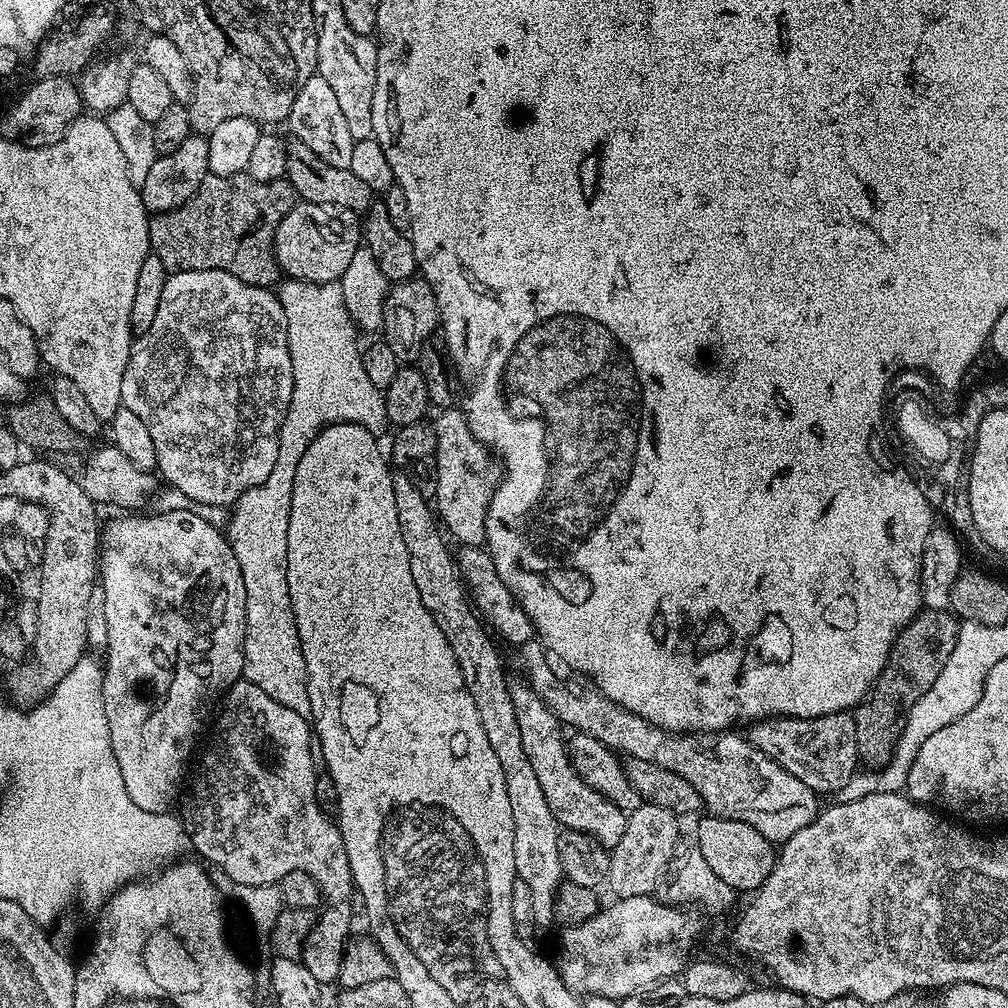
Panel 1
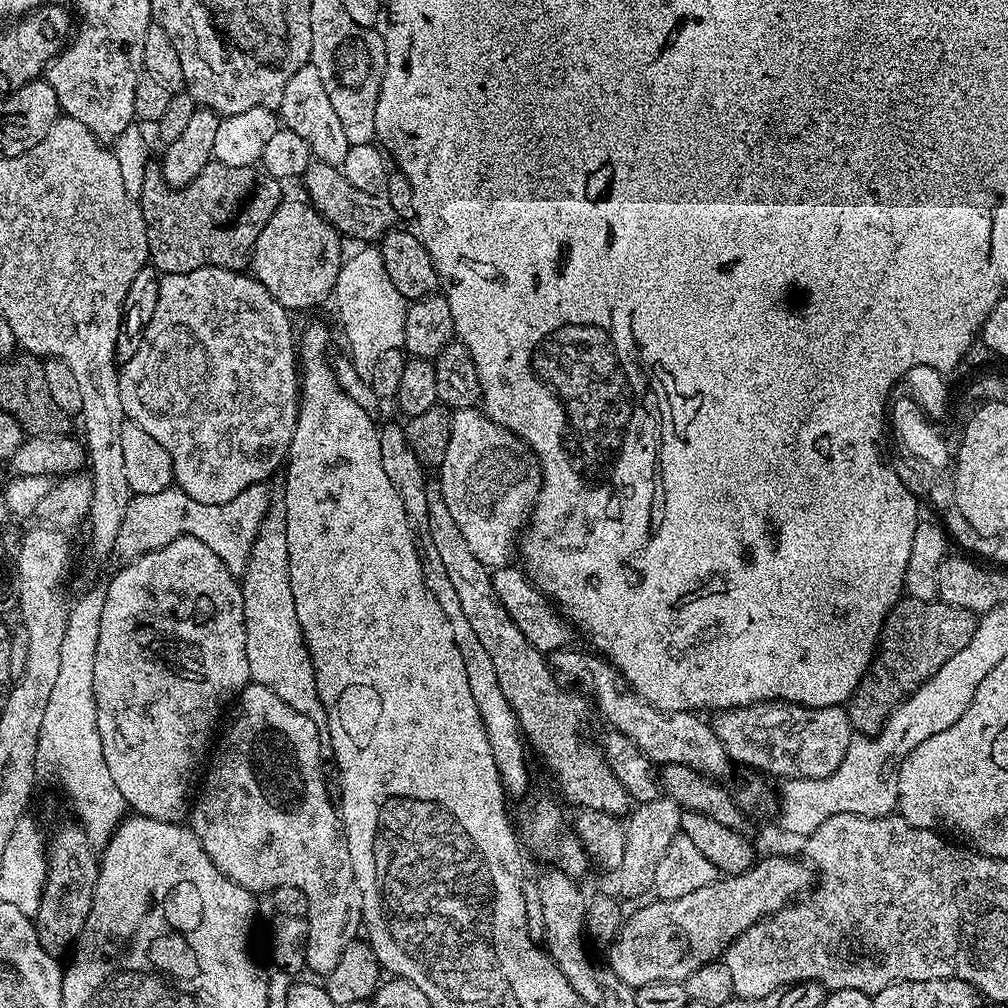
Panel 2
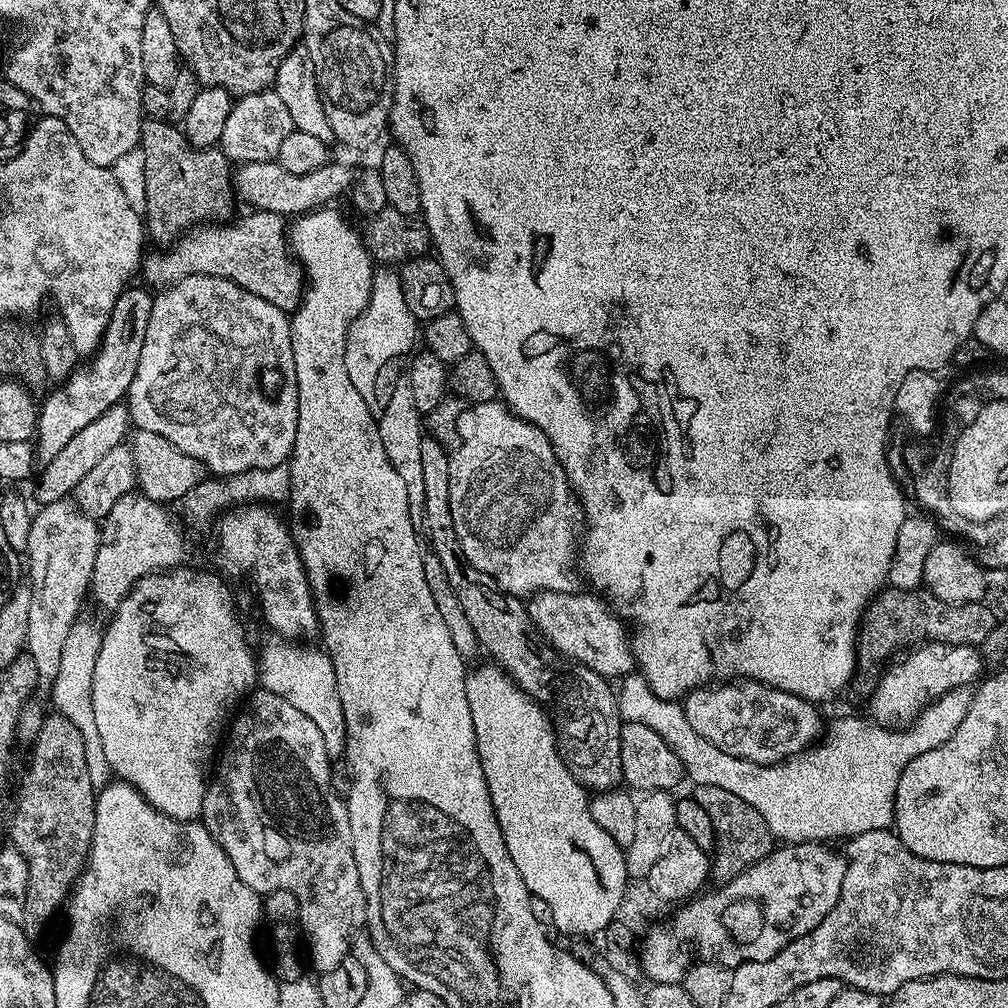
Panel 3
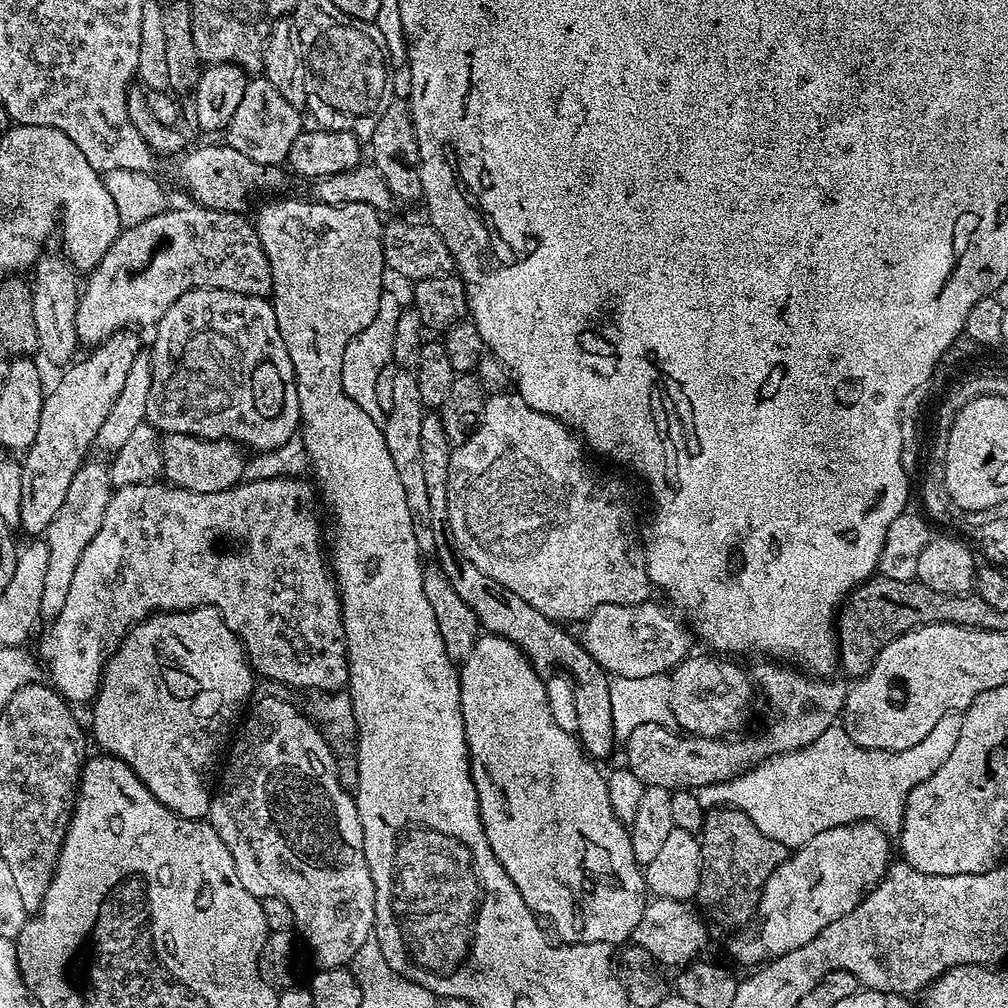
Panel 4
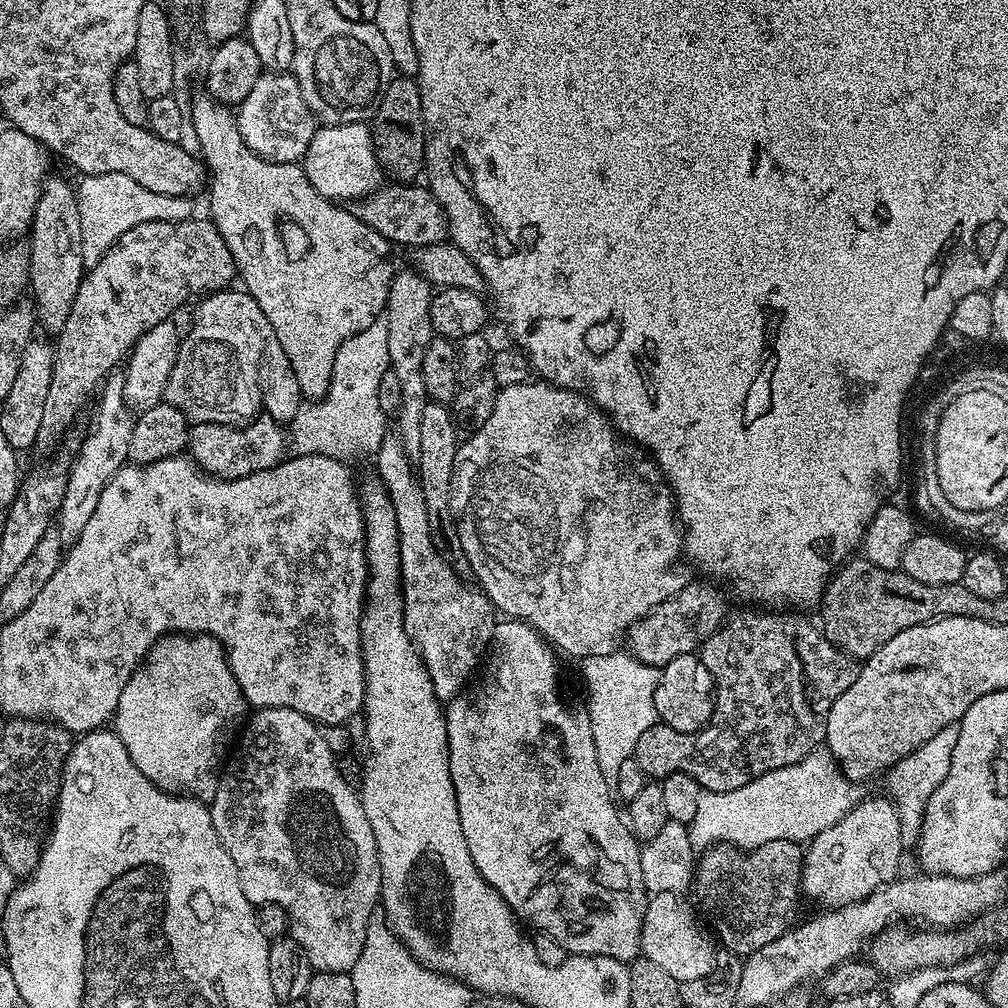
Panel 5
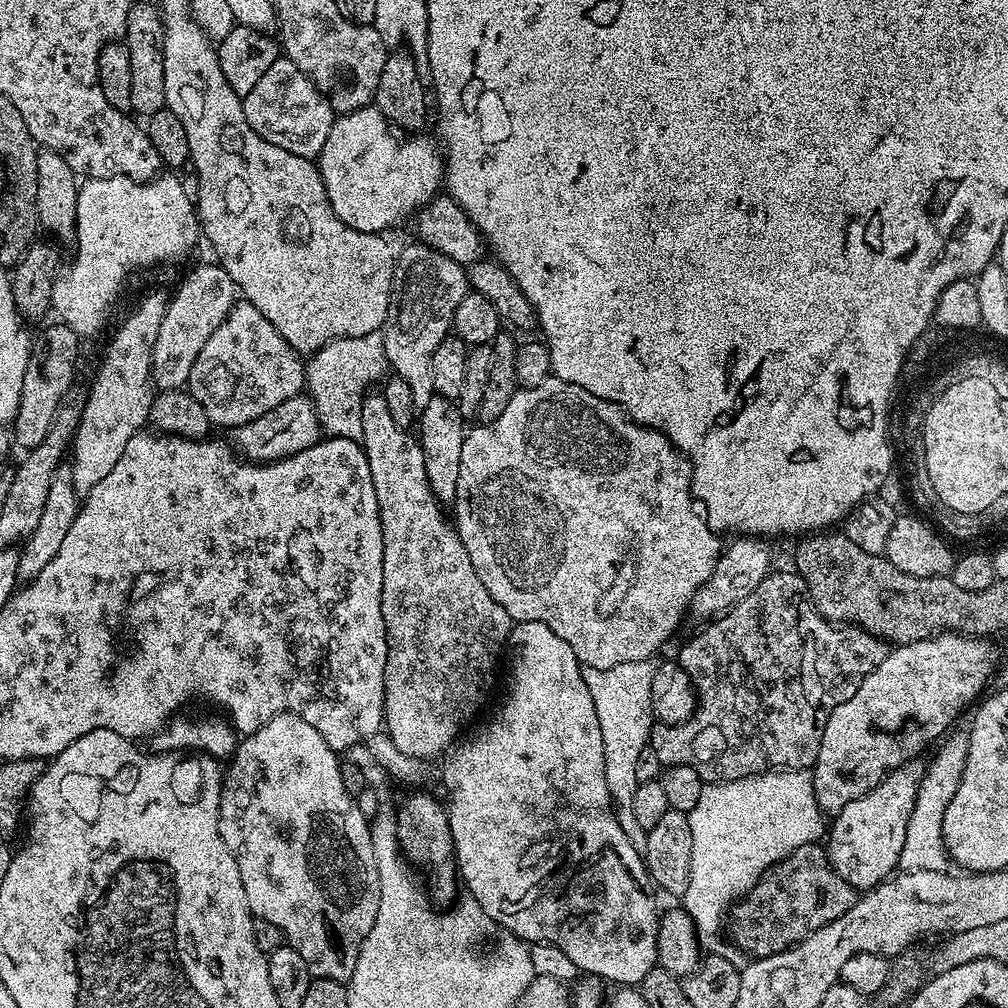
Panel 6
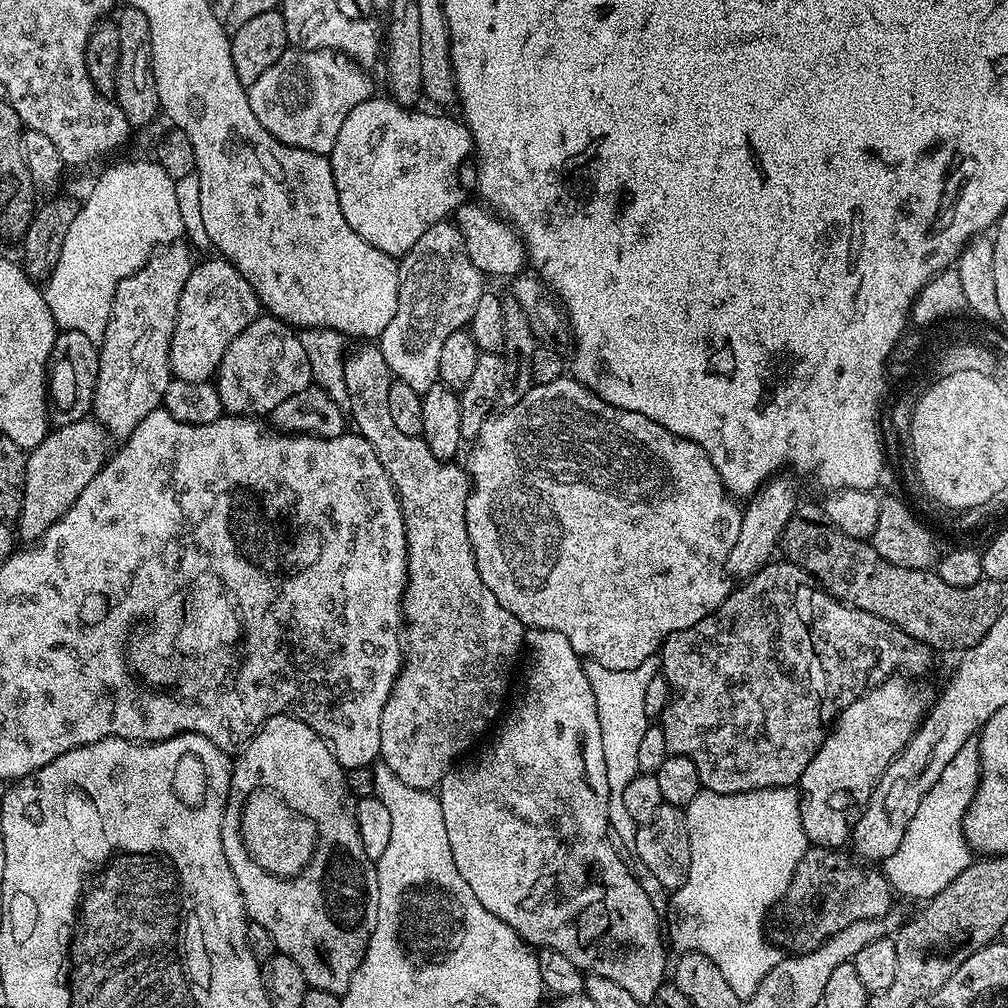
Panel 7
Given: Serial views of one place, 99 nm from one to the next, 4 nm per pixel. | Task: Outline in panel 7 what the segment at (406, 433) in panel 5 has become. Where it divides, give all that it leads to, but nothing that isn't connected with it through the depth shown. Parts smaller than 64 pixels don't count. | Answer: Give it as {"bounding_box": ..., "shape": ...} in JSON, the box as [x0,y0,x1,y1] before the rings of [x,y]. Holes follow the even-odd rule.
{"bounding_box":[378,219,486,392],"shape":[[[451,219],[440,220],[410,250],[398,260],[398,306],[394,310],[394,318],[390,318],[390,326],[382,330],[378,338],[378,347],[386,366],[395,379],[406,382],[415,392],[430,390],[440,378],[438,361],[442,355],[442,346],[450,334],[461,331],[472,321],[474,306],[478,306],[478,298],[486,290],[486,276],[481,273],[467,256],[463,244],[463,234]]]}

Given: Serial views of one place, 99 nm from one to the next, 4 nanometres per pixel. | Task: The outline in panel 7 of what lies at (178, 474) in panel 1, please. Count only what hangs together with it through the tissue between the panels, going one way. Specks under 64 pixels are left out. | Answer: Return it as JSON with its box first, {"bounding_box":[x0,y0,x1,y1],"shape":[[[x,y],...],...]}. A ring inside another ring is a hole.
{"bounding_box":[214,314,313,418],"shape":[[[261,314],[254,322],[250,322],[250,326],[246,326],[246,330],[242,330],[242,334],[234,338],[234,342],[230,342],[216,368],[214,383],[225,413],[233,416],[264,418],[276,409],[278,402],[286,402],[286,398],[294,398],[298,390],[306,390],[306,386],[313,383],[310,358],[306,358],[306,350],[302,346],[299,335],[289,325],[283,320],[276,319],[275,316]]]}

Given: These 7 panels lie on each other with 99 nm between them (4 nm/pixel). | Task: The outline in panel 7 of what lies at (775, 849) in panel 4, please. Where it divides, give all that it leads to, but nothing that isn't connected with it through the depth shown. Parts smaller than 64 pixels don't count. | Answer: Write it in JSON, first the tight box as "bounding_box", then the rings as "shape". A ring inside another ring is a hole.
{"bounding_box":[771,846,894,954],"shape":[[[809,846],[806,854],[802,854],[802,862],[798,862],[798,866],[794,870],[794,878],[779,905],[780,924],[774,925],[773,928],[771,925],[771,939],[781,949],[792,954],[813,952],[818,946],[825,944],[831,936],[838,934],[838,930],[846,930],[846,926],[854,926],[854,922],[880,920],[883,912],[892,904],[894,889],[888,883],[887,875],[883,871],[880,873],[876,868],[879,867],[869,866],[867,863],[853,858],[844,850]]]}

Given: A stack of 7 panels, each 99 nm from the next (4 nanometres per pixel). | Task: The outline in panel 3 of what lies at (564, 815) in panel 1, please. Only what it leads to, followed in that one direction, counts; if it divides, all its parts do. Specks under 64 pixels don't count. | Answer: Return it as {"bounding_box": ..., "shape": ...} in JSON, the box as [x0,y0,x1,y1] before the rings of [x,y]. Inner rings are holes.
{"bounding_box":[422,435,624,793],"shape":[[[425,435],[422,442],[422,483],[426,489],[426,502],[422,523],[428,527],[428,540],[430,551],[438,554],[438,562],[442,562],[442,570],[446,570],[446,578],[458,602],[462,602],[462,610],[466,610],[466,619],[470,626],[474,626],[474,634],[478,638],[480,648],[488,651],[493,661],[499,664],[513,682],[533,700],[544,702],[547,696],[556,692],[556,700],[560,703],[560,724],[558,720],[558,743],[560,757],[566,762],[570,774],[574,774],[576,781],[582,787],[593,793],[606,792],[609,788],[621,787],[624,775],[622,774],[622,742],[620,741],[620,701],[614,688],[611,688],[609,677],[590,670],[585,664],[576,660],[569,660],[556,651],[543,636],[537,632],[534,622],[530,618],[525,601],[519,596],[506,592],[478,566],[474,566],[462,554],[462,542],[458,542],[454,530],[454,518],[450,514],[450,462],[448,461],[449,449],[443,448],[433,436]]]}

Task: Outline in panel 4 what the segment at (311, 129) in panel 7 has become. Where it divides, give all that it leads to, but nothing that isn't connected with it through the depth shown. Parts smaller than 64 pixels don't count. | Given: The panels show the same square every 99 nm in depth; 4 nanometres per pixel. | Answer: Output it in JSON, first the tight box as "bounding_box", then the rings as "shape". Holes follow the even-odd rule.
{"bounding_box":[226,79,302,165],"shape":[[[249,79],[238,111],[228,123],[226,142],[234,150],[238,150],[238,154],[254,158],[254,162],[283,165],[290,154],[290,146],[294,146],[294,138],[298,138],[302,130],[300,115],[302,116],[301,109],[290,106],[290,102],[286,102],[286,98],[282,98],[282,94],[274,90],[269,80]]]}

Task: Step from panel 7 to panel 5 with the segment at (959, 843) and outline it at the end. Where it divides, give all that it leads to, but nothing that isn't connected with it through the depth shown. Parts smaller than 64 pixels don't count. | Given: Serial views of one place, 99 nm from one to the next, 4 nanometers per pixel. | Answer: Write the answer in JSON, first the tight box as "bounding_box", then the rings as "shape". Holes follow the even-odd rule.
{"bounding_box":[887,724,958,849],"shape":[[[955,724],[946,726],[930,738],[918,750],[914,750],[906,758],[902,758],[894,767],[888,769],[887,795],[896,807],[896,813],[902,826],[902,842],[905,849],[915,849],[917,840],[920,839],[922,830],[922,818],[926,810],[926,802],[930,802],[930,794],[938,790],[938,786],[950,774],[950,758],[954,758],[954,746],[958,743],[958,727]]]}

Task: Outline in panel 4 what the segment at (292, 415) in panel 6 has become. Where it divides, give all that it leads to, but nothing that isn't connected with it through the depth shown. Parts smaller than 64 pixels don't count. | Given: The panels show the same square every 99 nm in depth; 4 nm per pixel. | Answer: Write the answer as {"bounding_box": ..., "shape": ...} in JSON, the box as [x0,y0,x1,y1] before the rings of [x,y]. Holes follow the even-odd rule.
{"bounding_box":[160,432,246,494],"shape":[[[169,432],[161,439],[160,445],[164,459],[163,479],[176,488],[194,490],[198,494],[214,494],[244,480],[246,452],[233,440],[203,440],[190,434]]]}

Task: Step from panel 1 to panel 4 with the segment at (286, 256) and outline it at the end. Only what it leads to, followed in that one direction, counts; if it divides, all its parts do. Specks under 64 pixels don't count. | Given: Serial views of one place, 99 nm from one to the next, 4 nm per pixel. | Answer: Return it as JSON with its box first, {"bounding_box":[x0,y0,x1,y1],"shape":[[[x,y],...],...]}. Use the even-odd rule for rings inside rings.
{"bounding_box":[76,207,272,346],"shape":[[[169,207],[154,218],[146,218],[146,222],[133,224],[121,231],[120,237],[102,254],[102,262],[98,262],[91,272],[87,273],[82,284],[80,301],[76,307],[76,339],[81,345],[95,346],[110,334],[123,328],[148,324],[155,326],[186,294],[195,288],[213,288],[214,290],[230,290],[234,294],[247,296],[272,295],[272,267],[266,258],[266,250],[256,233],[256,225],[247,215],[238,212],[223,212],[213,208]]]}

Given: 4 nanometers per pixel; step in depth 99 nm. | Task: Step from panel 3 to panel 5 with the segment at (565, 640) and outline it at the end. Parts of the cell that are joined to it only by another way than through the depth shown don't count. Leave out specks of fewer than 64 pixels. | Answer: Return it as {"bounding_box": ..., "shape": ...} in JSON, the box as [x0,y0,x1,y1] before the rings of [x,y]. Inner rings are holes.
{"bounding_box":[626,582,728,670],"shape":[[[695,582],[685,584],[679,596],[674,596],[672,599],[662,602],[649,616],[642,618],[633,628],[629,628],[626,637],[627,651],[637,660],[649,664],[653,670],[660,670],[663,669],[665,664],[674,662],[674,658],[678,658],[682,654],[693,654],[703,648],[710,637],[722,627],[726,619],[724,611],[727,610],[728,604],[724,601],[723,594],[719,592],[721,589],[715,583],[700,583],[704,584],[695,584]]]}

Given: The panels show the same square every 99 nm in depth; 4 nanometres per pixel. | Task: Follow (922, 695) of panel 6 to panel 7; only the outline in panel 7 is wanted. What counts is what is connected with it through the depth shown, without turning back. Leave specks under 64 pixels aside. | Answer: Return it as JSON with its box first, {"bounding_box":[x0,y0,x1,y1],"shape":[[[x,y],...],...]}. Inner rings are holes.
{"bounding_box":[798,674,926,850],"shape":[[[893,674],[888,679],[881,681],[876,687],[869,687],[867,691],[861,693],[857,699],[846,706],[845,709],[839,712],[834,723],[831,725],[830,731],[825,735],[822,746],[814,754],[814,758],[810,762],[810,766],[806,766],[806,770],[801,774],[798,781],[798,791],[800,793],[800,817],[802,818],[802,830],[806,830],[809,841],[817,848],[834,848],[837,850],[843,849],[849,843],[852,835],[852,826],[856,823],[856,819],[861,814],[860,807],[870,798],[870,794],[874,790],[874,786],[880,780],[880,776],[886,770],[886,766],[890,766],[890,762],[899,752],[906,746],[906,742],[910,742],[913,734],[919,730],[920,721],[926,715],[926,700],[916,693],[916,688],[911,684],[913,682],[907,675]]]}

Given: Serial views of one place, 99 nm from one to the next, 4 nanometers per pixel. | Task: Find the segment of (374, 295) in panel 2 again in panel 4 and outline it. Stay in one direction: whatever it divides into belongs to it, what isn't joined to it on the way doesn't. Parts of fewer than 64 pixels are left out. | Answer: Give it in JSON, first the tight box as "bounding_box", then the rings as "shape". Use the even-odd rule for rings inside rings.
{"bounding_box":[342,294,402,425],"shape":[[[391,294],[381,296],[378,302],[378,314],[374,314],[374,322],[370,322],[366,330],[354,334],[354,338],[350,338],[346,346],[346,354],[342,354],[342,386],[346,394],[354,402],[358,402],[358,406],[362,406],[362,410],[366,410],[366,414],[370,414],[374,422],[381,425],[387,422],[388,413],[382,402],[378,402],[378,374],[382,374],[382,366],[392,363],[394,332],[398,330],[401,311],[402,305],[398,297]]]}

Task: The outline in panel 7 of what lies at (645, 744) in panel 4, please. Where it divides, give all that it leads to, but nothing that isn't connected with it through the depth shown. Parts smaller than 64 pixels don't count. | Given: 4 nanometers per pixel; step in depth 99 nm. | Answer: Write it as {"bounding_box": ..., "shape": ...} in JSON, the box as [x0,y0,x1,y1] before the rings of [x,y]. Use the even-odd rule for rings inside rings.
{"bounding_box":[658,562,933,794],"shape":[[[769,562],[759,568],[755,574],[743,581],[741,588],[733,587],[728,597],[722,602],[717,612],[710,613],[702,622],[686,630],[678,630],[664,639],[658,653],[658,664],[663,675],[672,676],[700,676],[696,684],[688,684],[680,697],[673,699],[666,709],[662,720],[662,727],[666,734],[666,746],[673,756],[688,756],[698,766],[701,785],[707,791],[721,792],[722,794],[738,794],[750,790],[763,788],[787,788],[799,781],[801,774],[810,766],[814,754],[822,746],[828,724],[833,723],[839,712],[854,702],[868,687],[876,687],[881,681],[888,679],[901,670],[910,676],[920,676],[932,664],[933,649],[928,645],[910,638],[898,626],[878,618],[874,614],[866,614],[866,610],[852,608],[843,604],[841,600],[834,599],[829,592],[819,587],[814,577],[795,562],[776,564]]]}

